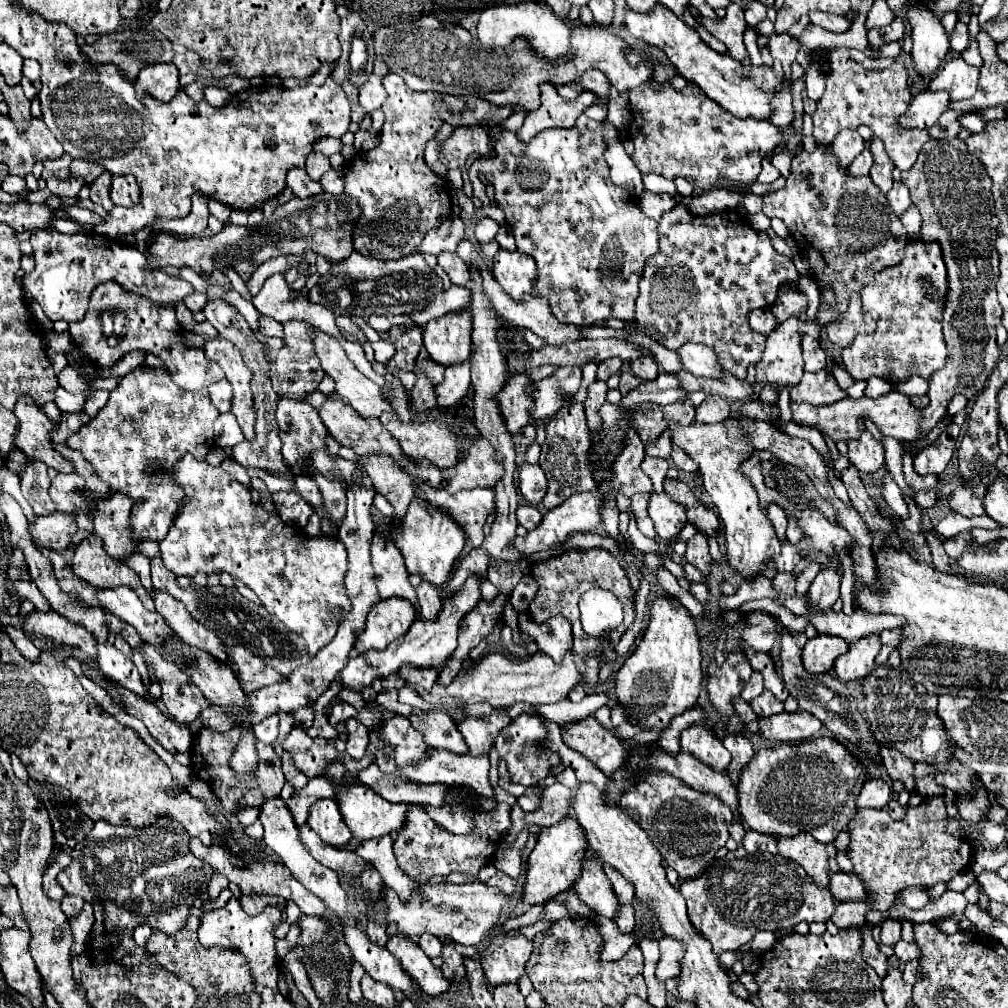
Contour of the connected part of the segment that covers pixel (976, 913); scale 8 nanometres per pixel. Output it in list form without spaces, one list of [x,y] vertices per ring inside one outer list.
[[[967,906],[966,918],[971,918],[977,930],[986,934],[988,934],[991,924],[996,920],[992,916],[989,916],[987,912],[981,912],[977,906]]]

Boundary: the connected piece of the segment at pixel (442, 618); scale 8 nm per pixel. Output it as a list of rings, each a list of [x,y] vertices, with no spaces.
[[[467,580],[467,584],[463,586],[463,592],[459,592],[459,596],[451,596],[451,600],[445,600],[443,604],[443,612],[437,616],[437,620],[415,620],[415,624],[409,628],[409,632],[405,636],[401,636],[399,640],[395,640],[395,644],[387,646],[387,650],[369,650],[359,654],[357,658],[351,658],[347,668],[341,672],[341,686],[361,692],[363,688],[369,688],[373,684],[375,678],[387,678],[393,672],[399,672],[399,668],[403,664],[411,664],[411,666],[433,666],[433,668],[441,668],[449,656],[451,650],[457,648],[457,632],[459,632],[459,624],[463,620],[463,616],[481,600],[479,596],[479,580]]]

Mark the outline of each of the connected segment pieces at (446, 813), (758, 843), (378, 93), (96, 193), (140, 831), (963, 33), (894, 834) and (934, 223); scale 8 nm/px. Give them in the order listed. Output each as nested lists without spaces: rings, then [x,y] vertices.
[[[449,786],[443,806],[425,806],[431,820],[451,834],[469,834],[475,828],[475,812],[479,812],[477,792],[469,786]]]
[[[747,832],[743,836],[743,844],[741,844],[747,852],[755,854],[755,852],[777,852],[775,848],[775,840],[771,840],[771,836],[767,834],[759,834],[759,832]]]
[[[371,74],[367,84],[359,88],[359,104],[363,106],[366,114],[371,114],[373,110],[380,109],[385,98],[385,90],[383,90],[383,78]]]
[[[103,172],[89,188],[91,188],[91,200],[95,204],[101,204],[105,210],[113,210],[113,200],[109,196],[109,188],[111,188],[111,172]]]
[[[161,816],[147,828],[95,822],[89,836],[71,850],[73,860],[59,872],[57,882],[71,896],[81,896],[89,904],[101,902],[107,932],[133,932],[139,924],[149,924],[163,934],[175,934],[185,928],[189,908],[207,892],[213,874],[203,870],[205,862],[199,858],[187,858],[191,856],[187,840],[185,826],[169,816]]]
[[[957,22],[955,32],[953,32],[953,36],[951,36],[951,48],[953,48],[955,52],[959,52],[959,54],[961,54],[961,52],[963,52],[967,46],[969,46],[967,24]]]
[[[945,796],[925,798],[919,806],[909,808],[905,820],[895,822],[887,808],[859,808],[849,822],[851,844],[849,858],[855,874],[863,880],[865,890],[873,892],[873,908],[885,912],[893,906],[899,890],[907,886],[931,888],[937,882],[949,882],[957,874],[969,870],[975,846],[945,830],[947,824]]]
[[[959,138],[953,140],[927,140],[919,152],[919,158],[913,168],[903,172],[901,182],[909,188],[911,200],[919,208],[923,216],[921,224],[921,238],[923,240],[937,240],[941,250],[943,250],[943,260],[947,264],[947,274],[949,274],[949,296],[943,312],[943,334],[949,350],[947,364],[931,378],[929,386],[929,406],[923,412],[923,436],[937,426],[937,422],[943,418],[943,412],[947,410],[949,400],[953,394],[963,394],[965,398],[977,396],[985,384],[987,376],[991,376],[1001,352],[995,342],[995,326],[1001,322],[1001,308],[997,302],[997,276],[999,276],[999,260],[995,252],[995,228],[997,228],[997,218],[995,218],[995,208],[993,208],[993,196],[991,196],[991,178],[987,172],[983,172],[983,164],[975,160],[967,152],[967,144]]]

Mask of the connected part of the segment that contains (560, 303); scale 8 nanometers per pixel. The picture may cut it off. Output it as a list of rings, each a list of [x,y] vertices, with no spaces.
[[[581,114],[573,128],[543,130],[529,144],[501,124],[489,122],[485,126],[495,142],[493,150],[497,154],[493,160],[476,160],[470,168],[469,178],[473,184],[479,172],[489,178],[495,190],[495,200],[505,212],[505,224],[517,240],[517,250],[533,256],[537,262],[537,280],[533,288],[539,296],[549,300],[553,316],[577,326],[591,326],[609,318],[621,318],[625,322],[633,320],[639,278],[645,260],[659,252],[659,232],[657,222],[641,212],[635,196],[611,184],[607,162],[603,158],[607,148],[603,142],[603,124]]]

